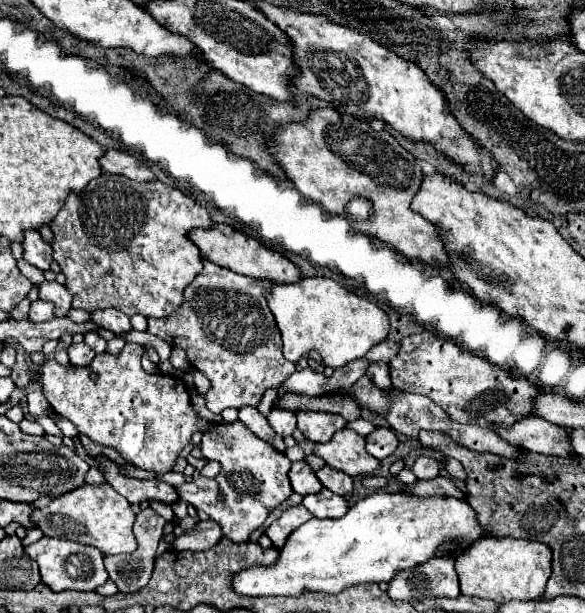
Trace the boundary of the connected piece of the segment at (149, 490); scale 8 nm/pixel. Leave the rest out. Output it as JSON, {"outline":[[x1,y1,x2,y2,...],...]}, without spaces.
{"outline":[[96,456,96,460,104,467,103,475,114,488,124,496,130,504,140,504,144,500,160,500,164,504,174,504,178,500,178,492,168,482,160,482,156,478,136,479,122,476,120,466,108,460,106,456]]}

